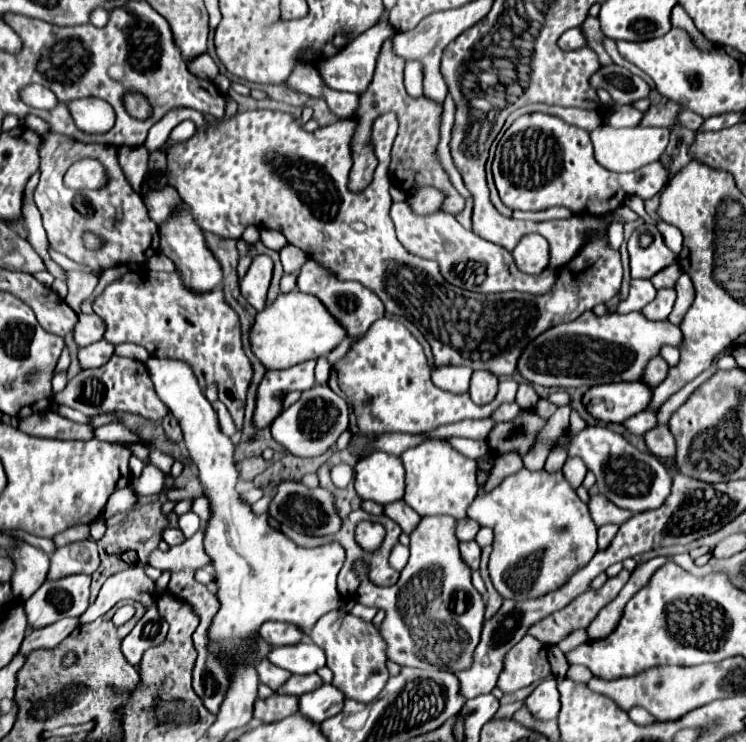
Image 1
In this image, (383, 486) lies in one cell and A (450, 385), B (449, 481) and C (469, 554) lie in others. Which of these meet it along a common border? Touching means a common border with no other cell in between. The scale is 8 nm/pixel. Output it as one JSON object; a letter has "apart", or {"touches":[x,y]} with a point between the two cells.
{"A":"apart","B":{"touches":[404,476]},"C":"apart"}

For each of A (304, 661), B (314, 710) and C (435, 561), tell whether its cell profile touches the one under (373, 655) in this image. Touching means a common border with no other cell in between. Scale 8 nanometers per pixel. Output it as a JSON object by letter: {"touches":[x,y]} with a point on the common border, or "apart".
{"A":{"touches":[319,648]},"B":{"touches":[338,689]},"C":{"touches":[384,642]}}

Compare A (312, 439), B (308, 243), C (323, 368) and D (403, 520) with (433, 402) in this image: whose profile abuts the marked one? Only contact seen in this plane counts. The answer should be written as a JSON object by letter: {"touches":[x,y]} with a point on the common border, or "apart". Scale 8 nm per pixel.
{"A":{"touches":[348,407]},"B":{"touches":[392,316]},"C":{"touches":[329,375]},"D":"apart"}

